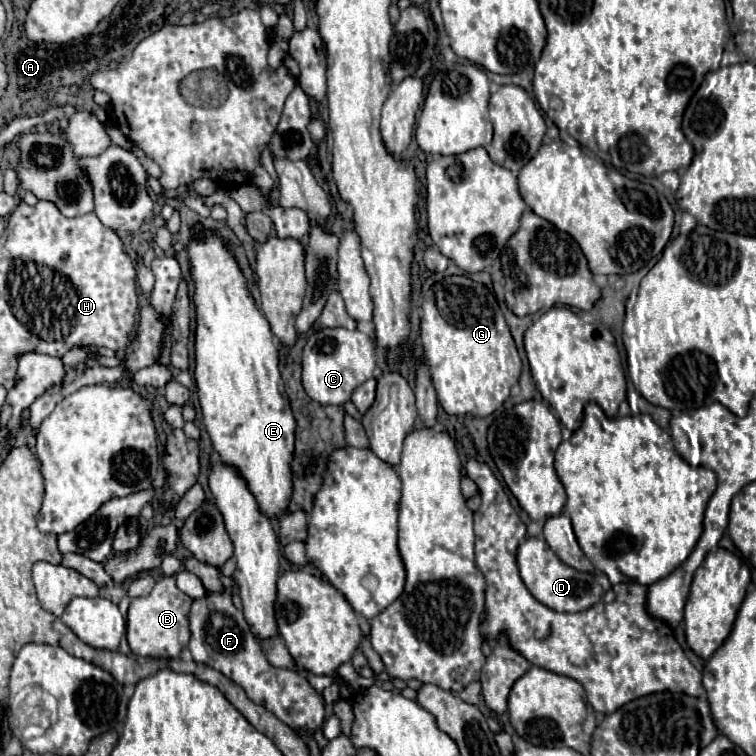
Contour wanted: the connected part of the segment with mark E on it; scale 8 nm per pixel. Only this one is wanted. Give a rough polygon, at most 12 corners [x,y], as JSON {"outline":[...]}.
{"outline":[[221,237],[189,243],[205,429],[261,513],[293,493],[269,321]]}

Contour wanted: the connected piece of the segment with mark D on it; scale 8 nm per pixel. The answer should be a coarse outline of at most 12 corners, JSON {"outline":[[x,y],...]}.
{"outline":[[543,539],[519,545],[517,565],[531,595],[575,613],[611,589],[601,571],[565,565]]}

